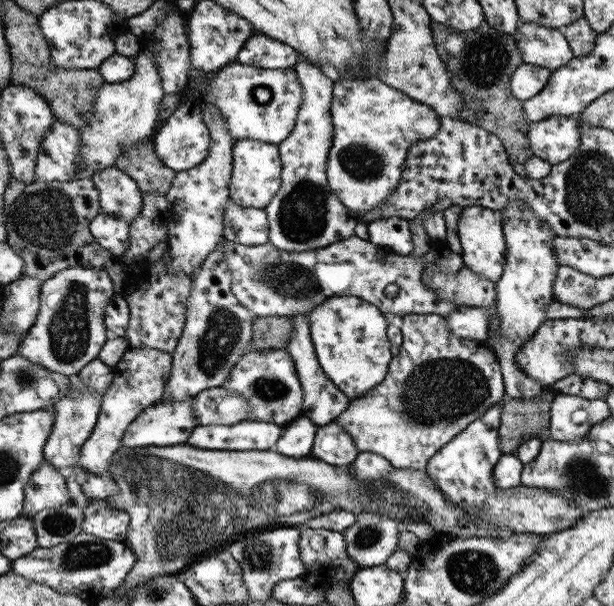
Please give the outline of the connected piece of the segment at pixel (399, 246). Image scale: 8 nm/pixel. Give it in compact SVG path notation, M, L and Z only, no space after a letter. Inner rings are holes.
M399 217L370 222L368 241L392 254L411 254L414 243L409 226L409 220Z

